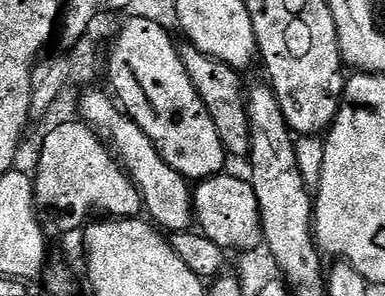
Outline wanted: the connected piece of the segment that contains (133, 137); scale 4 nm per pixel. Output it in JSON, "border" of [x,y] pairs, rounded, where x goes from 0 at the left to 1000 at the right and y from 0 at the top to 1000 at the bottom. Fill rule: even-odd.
{"border":[[[231,301],[208,318],[205,395],[239,422],[278,480],[317,571],[332,584],[366,649],[374,716],[400,764],[442,791],[478,787],[504,757],[501,639],[473,584],[455,578],[408,517],[397,476],[309,365],[306,345],[281,311]]]}

